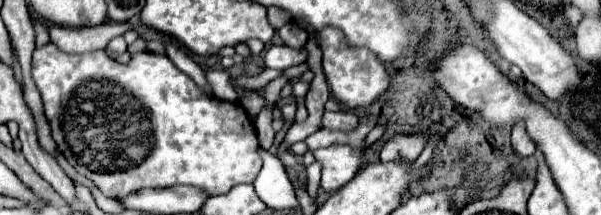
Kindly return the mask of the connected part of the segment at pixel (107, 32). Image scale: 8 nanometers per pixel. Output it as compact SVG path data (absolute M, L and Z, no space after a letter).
M103 23L99 27L87 27L87 29L59 29L51 27L49 35L51 41L65 53L85 53L95 49L105 49L105 45L117 37L123 35L127 29L131 29L127 23Z

